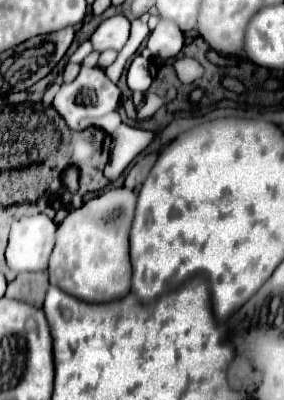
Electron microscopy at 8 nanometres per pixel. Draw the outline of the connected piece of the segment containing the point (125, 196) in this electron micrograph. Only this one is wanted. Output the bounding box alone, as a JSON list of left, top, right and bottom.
[49,189,137,303]

